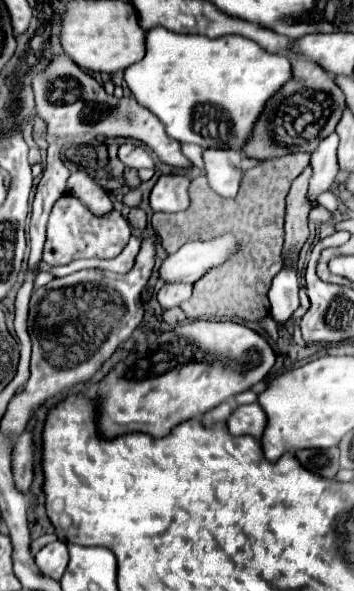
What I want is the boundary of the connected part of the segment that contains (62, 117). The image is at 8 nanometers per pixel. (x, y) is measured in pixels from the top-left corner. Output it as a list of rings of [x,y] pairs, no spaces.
[[[53,56],[47,68],[33,78],[33,94],[35,94],[35,110],[47,124],[47,142],[49,148],[61,148],[69,144],[89,144],[95,136],[103,134],[105,138],[135,138],[145,142],[159,160],[169,166],[187,168],[189,160],[183,156],[177,140],[169,138],[165,126],[157,116],[149,110],[139,108],[139,104],[129,96],[117,100],[109,96],[103,86],[91,76],[85,74],[69,56]]]

